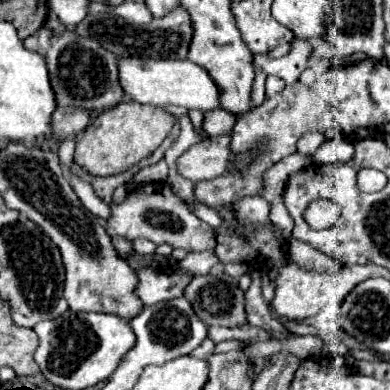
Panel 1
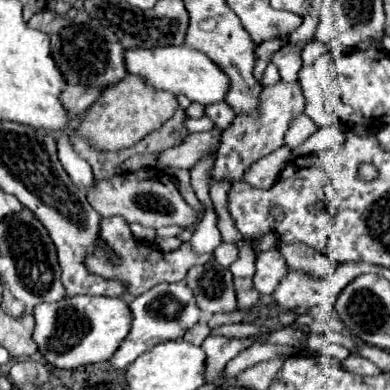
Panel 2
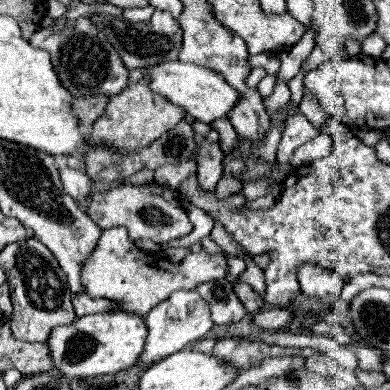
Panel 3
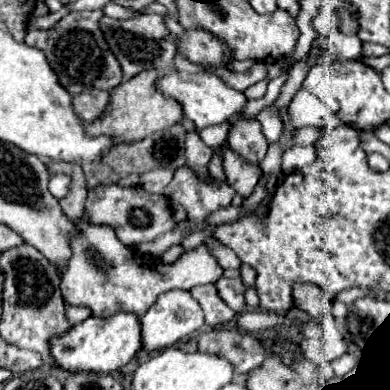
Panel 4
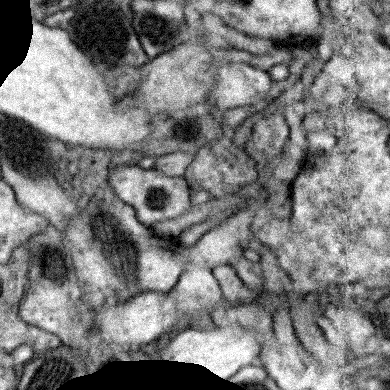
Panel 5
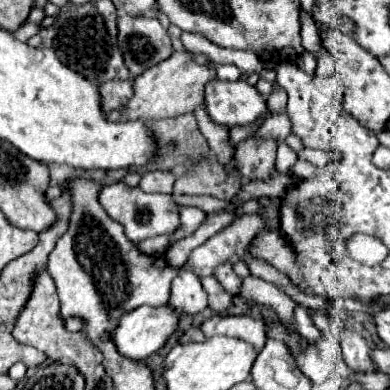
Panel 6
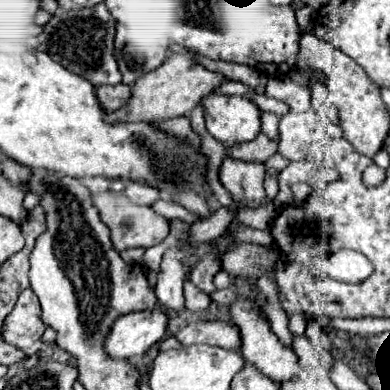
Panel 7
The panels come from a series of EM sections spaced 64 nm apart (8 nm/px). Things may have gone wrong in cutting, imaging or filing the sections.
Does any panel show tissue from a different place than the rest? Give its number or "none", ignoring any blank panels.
none

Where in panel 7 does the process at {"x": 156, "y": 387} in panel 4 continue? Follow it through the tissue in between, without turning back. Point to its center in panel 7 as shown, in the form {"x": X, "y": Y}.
{"x": 194, "y": 375}

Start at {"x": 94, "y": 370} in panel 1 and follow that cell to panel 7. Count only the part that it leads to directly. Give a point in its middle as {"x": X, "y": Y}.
{"x": 136, "y": 333}

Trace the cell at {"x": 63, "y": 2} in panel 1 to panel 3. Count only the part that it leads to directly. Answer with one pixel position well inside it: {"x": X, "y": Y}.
{"x": 55, "y": 10}

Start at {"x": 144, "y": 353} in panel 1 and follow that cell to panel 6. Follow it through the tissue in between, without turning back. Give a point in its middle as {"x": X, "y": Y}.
{"x": 187, "y": 296}

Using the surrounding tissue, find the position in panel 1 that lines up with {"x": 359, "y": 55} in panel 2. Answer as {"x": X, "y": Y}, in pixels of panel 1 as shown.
{"x": 358, "y": 63}

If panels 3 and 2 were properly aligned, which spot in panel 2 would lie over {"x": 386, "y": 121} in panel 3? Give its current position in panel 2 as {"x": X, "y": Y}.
{"x": 385, "y": 114}

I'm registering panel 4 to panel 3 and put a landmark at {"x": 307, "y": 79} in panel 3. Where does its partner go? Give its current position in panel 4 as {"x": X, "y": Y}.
{"x": 300, "y": 84}

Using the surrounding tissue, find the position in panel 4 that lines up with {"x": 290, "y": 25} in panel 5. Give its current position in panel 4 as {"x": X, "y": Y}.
{"x": 268, "y": 43}

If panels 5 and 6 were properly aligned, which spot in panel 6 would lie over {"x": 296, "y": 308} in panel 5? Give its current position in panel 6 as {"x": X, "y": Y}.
{"x": 287, "y": 321}

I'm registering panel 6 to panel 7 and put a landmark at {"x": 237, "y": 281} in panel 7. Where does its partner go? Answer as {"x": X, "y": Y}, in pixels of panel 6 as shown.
{"x": 253, "y": 269}

